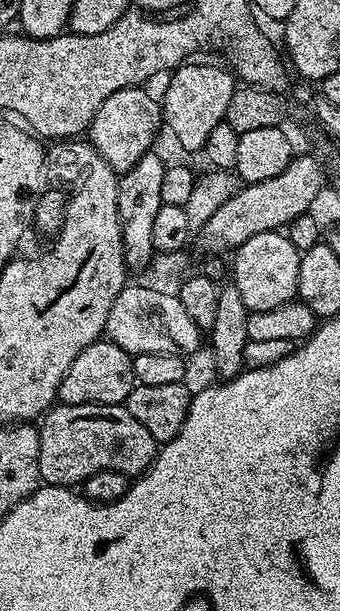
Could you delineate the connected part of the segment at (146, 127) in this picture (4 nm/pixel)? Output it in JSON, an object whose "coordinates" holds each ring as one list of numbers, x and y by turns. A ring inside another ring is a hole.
{"coordinates":[[135,87,108,95,108,99,104,99,104,103,90,120,89,144,94,146,96,152,119,175,136,167,142,156,155,148,154,140,158,137,158,128,161,130,164,125,161,104,155,98,153,101,146,91,145,88]]}

